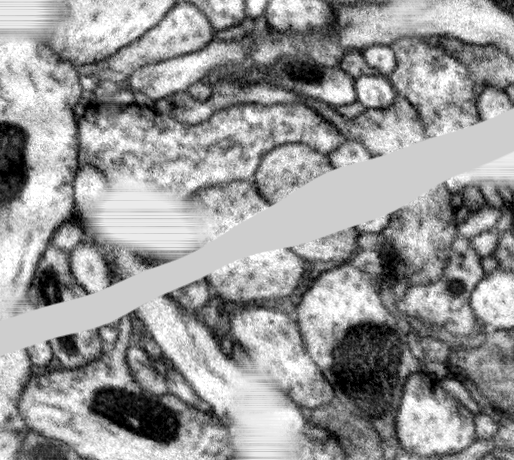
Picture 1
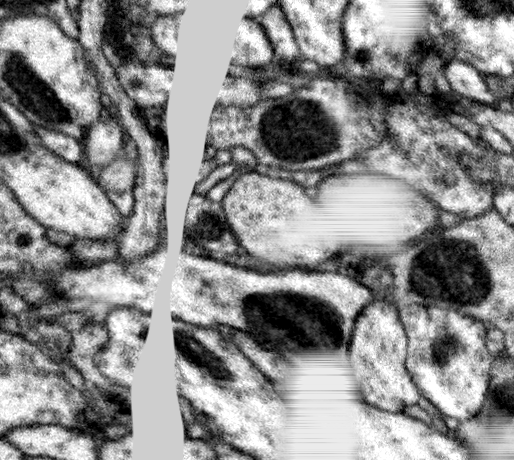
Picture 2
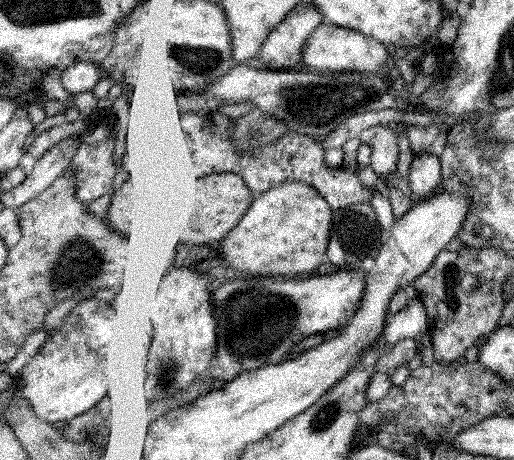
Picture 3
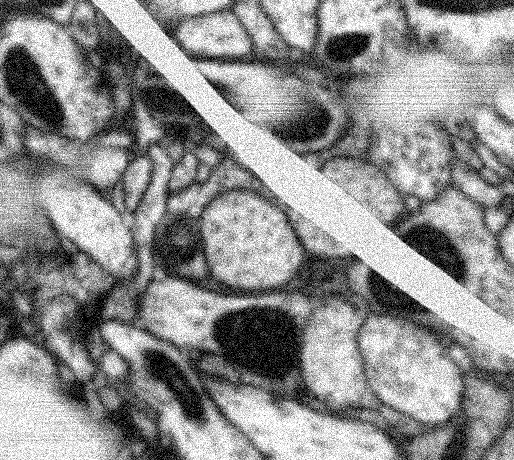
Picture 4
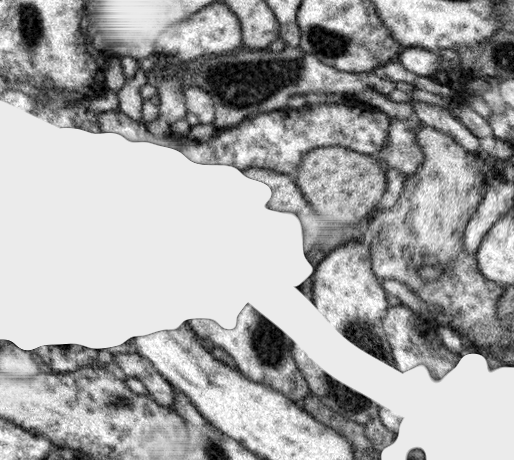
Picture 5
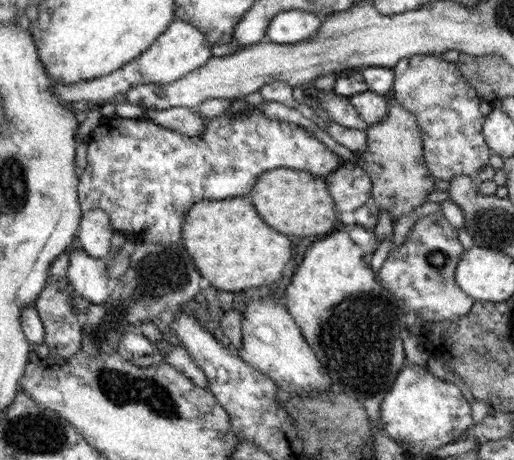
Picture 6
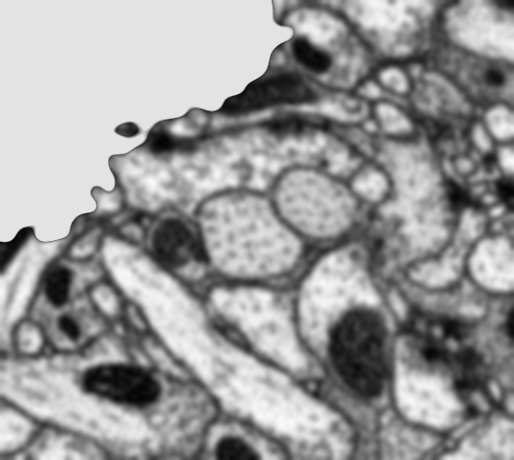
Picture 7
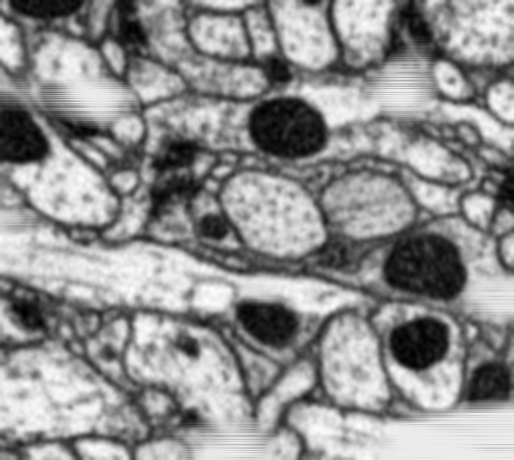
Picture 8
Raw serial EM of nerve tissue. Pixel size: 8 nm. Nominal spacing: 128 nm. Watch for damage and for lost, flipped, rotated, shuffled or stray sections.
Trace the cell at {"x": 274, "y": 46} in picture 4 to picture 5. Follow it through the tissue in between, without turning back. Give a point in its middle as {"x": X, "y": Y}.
{"x": 260, "y": 26}

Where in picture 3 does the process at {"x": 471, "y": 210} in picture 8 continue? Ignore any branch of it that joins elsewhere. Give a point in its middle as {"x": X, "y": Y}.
{"x": 48, "y": 167}

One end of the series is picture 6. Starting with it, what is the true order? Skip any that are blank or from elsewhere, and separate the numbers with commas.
6, 1, 7, 5, 3, 4, 2, 8

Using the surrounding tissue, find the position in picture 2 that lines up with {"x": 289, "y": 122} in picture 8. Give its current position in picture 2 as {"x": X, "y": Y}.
{"x": 298, "y": 123}

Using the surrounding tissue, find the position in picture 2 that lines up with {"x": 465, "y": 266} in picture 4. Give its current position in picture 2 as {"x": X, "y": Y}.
{"x": 484, "y": 282}

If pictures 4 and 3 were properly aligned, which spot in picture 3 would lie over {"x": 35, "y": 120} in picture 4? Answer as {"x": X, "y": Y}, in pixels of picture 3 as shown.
{"x": 493, "y": 112}

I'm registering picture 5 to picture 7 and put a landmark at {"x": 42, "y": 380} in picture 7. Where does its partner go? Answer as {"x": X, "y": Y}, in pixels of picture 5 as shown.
{"x": 32, "y": 395}

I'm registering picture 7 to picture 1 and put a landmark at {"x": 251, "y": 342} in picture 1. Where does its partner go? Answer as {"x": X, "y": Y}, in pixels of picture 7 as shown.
{"x": 244, "y": 322}

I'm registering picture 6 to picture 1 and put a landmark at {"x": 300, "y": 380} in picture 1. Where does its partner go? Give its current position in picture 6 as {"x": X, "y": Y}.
{"x": 294, "y": 361}

